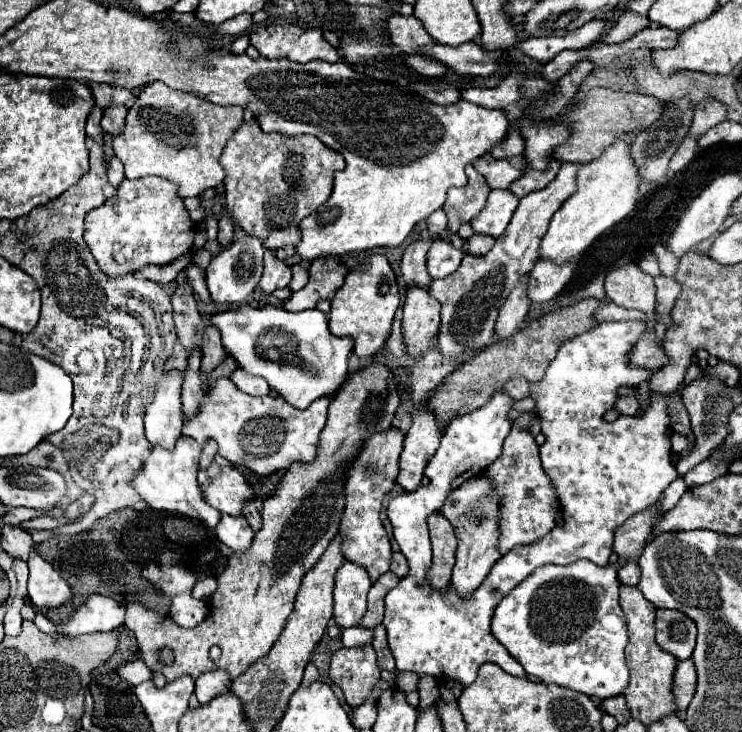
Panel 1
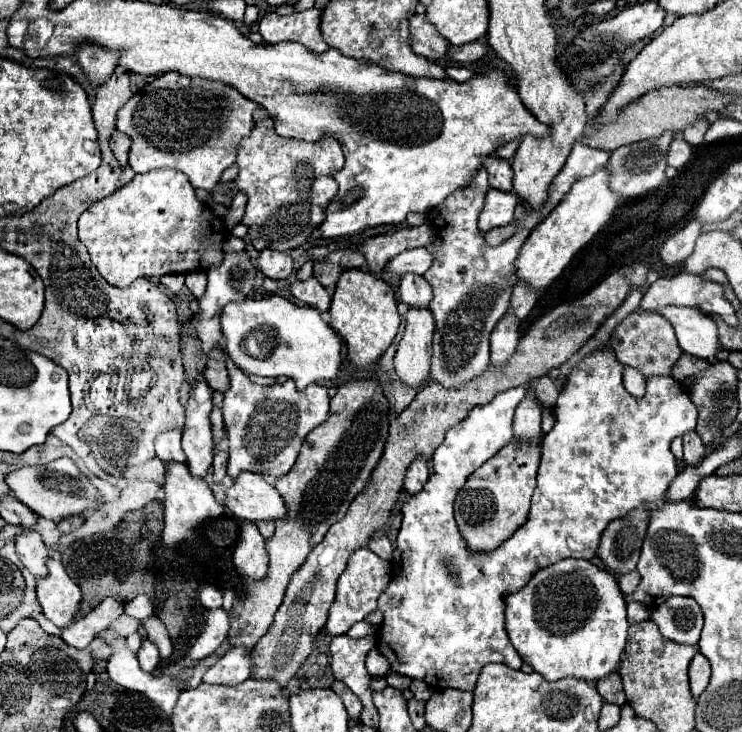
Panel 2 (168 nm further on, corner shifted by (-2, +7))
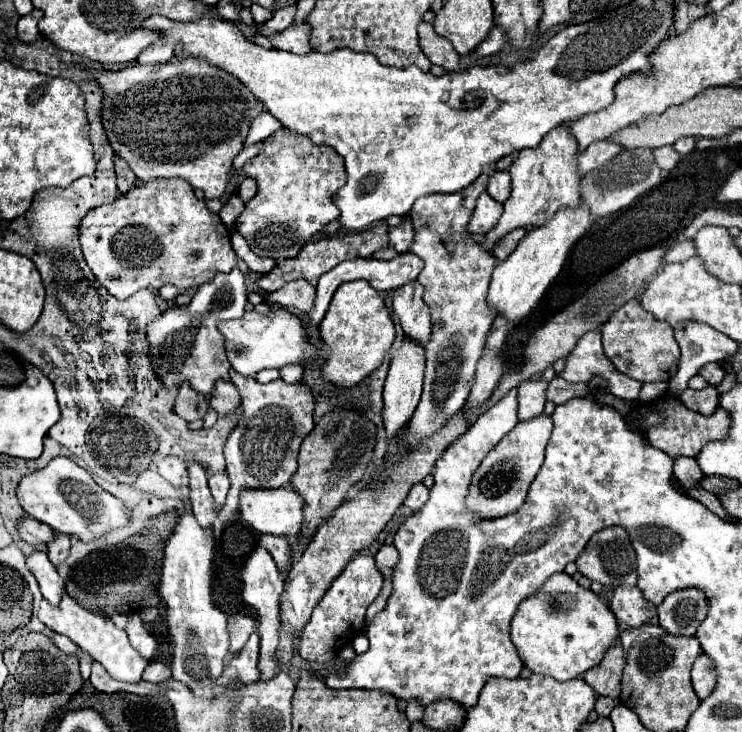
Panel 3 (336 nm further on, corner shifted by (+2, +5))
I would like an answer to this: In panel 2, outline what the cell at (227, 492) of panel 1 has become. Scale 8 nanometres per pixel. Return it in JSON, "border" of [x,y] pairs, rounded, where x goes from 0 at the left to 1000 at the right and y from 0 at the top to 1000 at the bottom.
{"border":[[[326,645],[305,672],[310,699],[334,713],[385,710],[385,689],[369,661],[358,658],[353,648]]]}

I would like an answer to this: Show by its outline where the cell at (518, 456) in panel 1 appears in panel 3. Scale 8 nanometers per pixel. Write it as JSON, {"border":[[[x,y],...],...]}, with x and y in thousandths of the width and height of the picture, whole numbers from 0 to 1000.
{"border":[[[712,519],[698,527],[698,574],[709,577],[725,571],[736,552],[736,522]]]}

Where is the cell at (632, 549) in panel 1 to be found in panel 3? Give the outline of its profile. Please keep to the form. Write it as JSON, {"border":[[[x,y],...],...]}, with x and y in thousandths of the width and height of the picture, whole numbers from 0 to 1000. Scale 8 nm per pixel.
{"border":[[[819,719],[803,727],[790,743],[787,754],[779,760],[776,770],[787,787],[809,798],[817,798],[817,801],[838,801],[838,798],[854,801],[857,798],[857,754],[852,749],[846,727],[836,719]]]}

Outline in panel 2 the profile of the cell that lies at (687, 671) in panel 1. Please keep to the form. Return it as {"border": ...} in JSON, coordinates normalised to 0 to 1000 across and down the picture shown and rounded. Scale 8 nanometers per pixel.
{"border":[[[941,891],[930,904],[930,940],[935,954],[941,954],[951,943],[954,932],[957,932],[957,907],[949,899],[949,893]]]}

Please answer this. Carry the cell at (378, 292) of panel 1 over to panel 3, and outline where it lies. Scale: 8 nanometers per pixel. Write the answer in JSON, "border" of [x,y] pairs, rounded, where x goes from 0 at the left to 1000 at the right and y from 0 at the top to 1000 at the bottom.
{"border":[[[477,383],[464,385],[450,399],[445,421],[431,440],[431,456],[442,473],[442,486],[434,497],[437,516],[453,527],[477,527],[515,497],[531,467],[531,440],[518,407],[493,383]]]}

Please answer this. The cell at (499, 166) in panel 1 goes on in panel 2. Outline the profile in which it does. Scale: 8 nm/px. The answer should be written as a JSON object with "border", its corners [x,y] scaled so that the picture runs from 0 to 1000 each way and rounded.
{"border":[[[663,210],[660,216],[652,219],[652,230],[658,232],[663,257],[677,260],[677,262],[687,262],[690,260],[693,238],[690,238],[690,227],[687,227],[685,219],[677,219],[668,210]]]}

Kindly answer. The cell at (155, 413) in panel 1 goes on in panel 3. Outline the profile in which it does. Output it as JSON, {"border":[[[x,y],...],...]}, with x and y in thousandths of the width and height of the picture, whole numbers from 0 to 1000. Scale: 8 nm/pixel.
{"border":[[[224,623],[213,631],[213,648],[221,650],[232,664],[253,664],[253,642],[245,626]]]}

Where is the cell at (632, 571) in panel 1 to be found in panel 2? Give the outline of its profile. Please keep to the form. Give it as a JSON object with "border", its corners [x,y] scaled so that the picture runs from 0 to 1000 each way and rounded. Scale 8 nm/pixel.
{"border":[[[854,779],[852,784],[838,784],[836,787],[836,806],[838,806],[838,811],[852,811],[854,806],[857,806],[857,801],[860,801],[860,795],[863,795],[863,784]]]}

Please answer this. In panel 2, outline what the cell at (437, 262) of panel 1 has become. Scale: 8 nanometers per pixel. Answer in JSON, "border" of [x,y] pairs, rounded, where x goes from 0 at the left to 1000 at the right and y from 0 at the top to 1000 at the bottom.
{"border":[[[574,339],[544,342],[520,358],[518,372],[523,380],[542,380],[544,374],[571,374],[582,363],[582,347]]]}

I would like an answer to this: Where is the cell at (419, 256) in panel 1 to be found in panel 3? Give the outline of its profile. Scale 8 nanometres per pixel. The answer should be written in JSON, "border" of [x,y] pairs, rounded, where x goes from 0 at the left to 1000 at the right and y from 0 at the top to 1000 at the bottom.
{"border":[[[566,385],[544,388],[542,393],[531,396],[531,429],[539,434],[542,451],[550,462],[563,464],[566,470],[574,470],[580,462],[580,426],[571,413],[571,393]]]}

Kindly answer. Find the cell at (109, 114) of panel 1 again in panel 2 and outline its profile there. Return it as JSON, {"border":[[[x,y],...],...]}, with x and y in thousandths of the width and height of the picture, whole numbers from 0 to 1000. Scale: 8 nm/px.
{"border":[[[154,180],[151,183],[151,189],[148,189],[148,202],[151,202],[151,208],[154,208],[154,213],[156,213],[156,219],[159,219],[159,224],[167,230],[170,224],[173,224],[173,205],[175,205],[175,189],[167,183],[162,183],[162,180]]]}

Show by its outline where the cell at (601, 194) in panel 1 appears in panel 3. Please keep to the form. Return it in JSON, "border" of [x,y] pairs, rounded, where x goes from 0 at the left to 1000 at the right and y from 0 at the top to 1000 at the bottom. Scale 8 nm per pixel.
{"border":[[[784,273],[776,284],[757,284],[730,309],[712,314],[709,322],[701,328],[698,339],[666,366],[658,396],[658,415],[663,415],[663,421],[671,429],[682,432],[687,440],[701,440],[704,434],[709,434],[714,423],[725,415],[741,385],[755,374],[768,347],[768,339],[795,314],[795,309],[795,284]]]}

